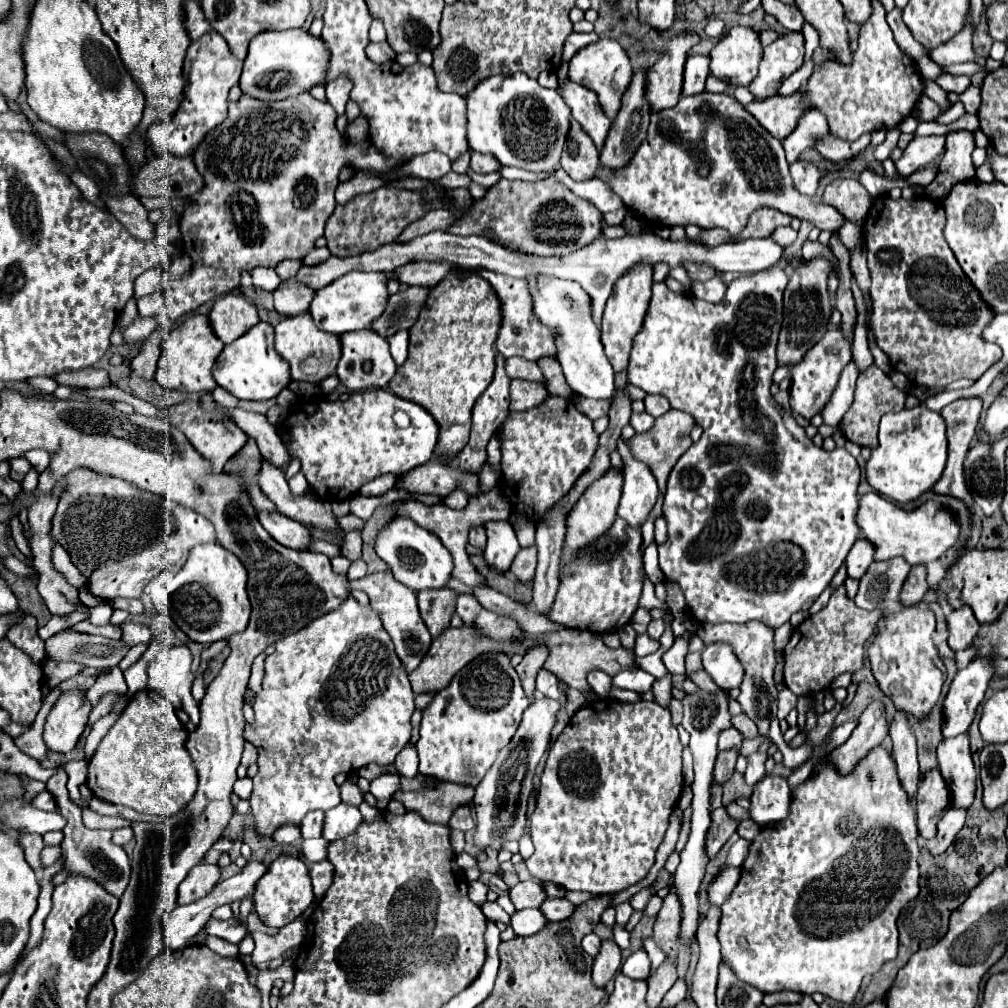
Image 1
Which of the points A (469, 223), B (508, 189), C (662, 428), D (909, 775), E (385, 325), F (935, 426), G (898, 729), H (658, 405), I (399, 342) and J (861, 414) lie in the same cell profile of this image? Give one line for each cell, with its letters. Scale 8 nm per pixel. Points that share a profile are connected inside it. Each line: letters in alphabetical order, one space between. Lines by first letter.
A B
C
D G
E
F
H
I
J

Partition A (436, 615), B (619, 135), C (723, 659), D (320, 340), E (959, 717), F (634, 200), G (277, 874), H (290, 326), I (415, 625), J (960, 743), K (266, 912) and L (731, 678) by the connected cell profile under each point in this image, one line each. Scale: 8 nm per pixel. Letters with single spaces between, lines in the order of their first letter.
A
B
C L
D H
E
F
G K
I
J

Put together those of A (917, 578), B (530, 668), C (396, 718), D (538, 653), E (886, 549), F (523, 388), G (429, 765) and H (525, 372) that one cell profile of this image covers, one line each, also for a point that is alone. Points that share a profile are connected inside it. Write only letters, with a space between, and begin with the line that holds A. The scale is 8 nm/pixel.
A
B D
C
E
F
G
H

